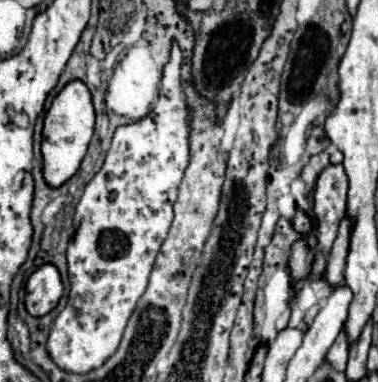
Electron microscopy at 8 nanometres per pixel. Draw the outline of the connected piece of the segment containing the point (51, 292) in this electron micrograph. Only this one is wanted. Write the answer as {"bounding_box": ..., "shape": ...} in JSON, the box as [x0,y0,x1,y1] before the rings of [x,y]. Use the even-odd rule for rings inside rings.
{"bounding_box":[26,265,64,317],"shape":[[[42,265],[38,267],[26,283],[26,309],[32,317],[42,317],[46,313],[50,313],[60,297],[64,293],[62,281],[60,281],[60,273],[54,265]]]}

